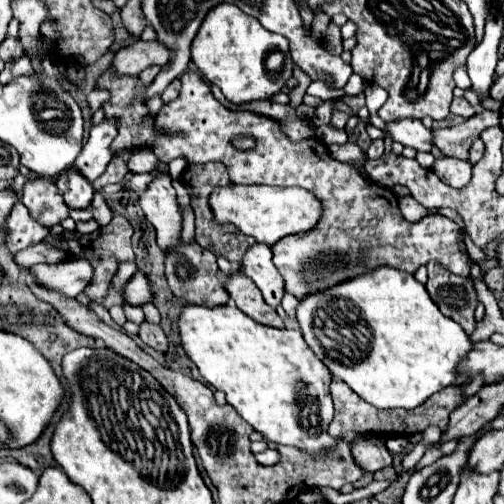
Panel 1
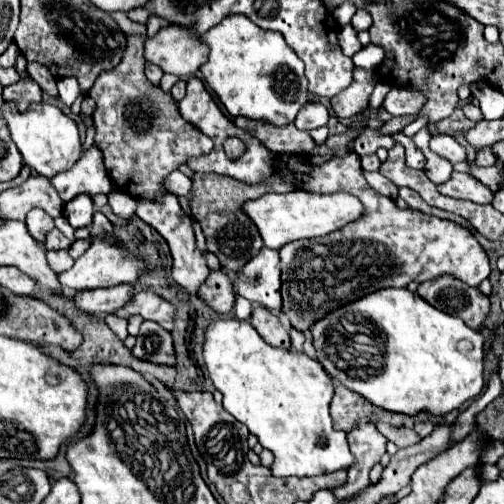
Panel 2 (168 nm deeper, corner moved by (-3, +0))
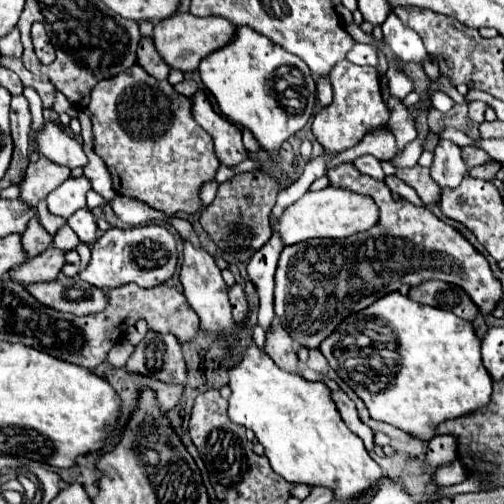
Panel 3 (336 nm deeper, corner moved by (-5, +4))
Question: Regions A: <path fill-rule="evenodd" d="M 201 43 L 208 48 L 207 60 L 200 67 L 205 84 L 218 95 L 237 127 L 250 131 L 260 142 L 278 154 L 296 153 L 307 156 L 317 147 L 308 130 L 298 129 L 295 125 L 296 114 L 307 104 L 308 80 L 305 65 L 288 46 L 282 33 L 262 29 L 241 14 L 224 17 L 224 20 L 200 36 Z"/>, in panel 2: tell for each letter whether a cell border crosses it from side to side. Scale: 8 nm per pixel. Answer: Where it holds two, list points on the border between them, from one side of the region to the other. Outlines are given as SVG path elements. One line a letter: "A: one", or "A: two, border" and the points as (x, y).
A: two, border (233, 118), (243, 115), (252, 119), (263, 119), (268, 123), (276, 125), (294, 122)

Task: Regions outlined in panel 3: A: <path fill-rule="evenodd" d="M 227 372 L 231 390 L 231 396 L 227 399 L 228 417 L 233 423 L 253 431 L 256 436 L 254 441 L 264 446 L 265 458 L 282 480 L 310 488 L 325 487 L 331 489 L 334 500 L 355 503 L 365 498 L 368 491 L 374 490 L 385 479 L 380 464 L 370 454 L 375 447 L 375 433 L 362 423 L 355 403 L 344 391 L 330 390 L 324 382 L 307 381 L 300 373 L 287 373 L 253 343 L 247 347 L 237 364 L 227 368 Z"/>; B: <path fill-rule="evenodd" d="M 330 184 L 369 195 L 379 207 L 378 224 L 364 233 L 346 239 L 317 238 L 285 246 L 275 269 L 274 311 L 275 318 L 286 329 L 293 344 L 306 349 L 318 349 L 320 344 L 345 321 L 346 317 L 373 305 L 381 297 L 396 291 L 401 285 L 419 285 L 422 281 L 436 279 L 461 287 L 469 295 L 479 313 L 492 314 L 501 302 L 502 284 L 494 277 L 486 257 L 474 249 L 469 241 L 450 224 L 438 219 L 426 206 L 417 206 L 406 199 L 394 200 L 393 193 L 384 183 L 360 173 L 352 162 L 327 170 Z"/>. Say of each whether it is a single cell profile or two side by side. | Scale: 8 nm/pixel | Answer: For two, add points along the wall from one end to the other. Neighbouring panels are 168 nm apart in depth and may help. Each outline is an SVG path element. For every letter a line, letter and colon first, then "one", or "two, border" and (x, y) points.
A: two, border (331, 390), (330, 398), (338, 416), (369, 451)
B: one

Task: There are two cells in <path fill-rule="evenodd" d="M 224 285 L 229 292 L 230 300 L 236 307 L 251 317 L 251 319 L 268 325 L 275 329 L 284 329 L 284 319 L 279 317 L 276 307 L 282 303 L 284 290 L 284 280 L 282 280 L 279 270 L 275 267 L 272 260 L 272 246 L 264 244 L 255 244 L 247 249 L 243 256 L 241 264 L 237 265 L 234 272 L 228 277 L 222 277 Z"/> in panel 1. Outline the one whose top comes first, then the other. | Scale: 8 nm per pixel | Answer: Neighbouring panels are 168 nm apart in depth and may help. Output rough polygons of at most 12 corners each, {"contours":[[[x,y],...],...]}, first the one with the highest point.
{"contours":[[[272,246],[247,249],[238,272],[259,289],[265,304],[282,303],[284,280]],[[235,268],[222,277],[230,300],[251,319],[284,329],[256,285]]]}

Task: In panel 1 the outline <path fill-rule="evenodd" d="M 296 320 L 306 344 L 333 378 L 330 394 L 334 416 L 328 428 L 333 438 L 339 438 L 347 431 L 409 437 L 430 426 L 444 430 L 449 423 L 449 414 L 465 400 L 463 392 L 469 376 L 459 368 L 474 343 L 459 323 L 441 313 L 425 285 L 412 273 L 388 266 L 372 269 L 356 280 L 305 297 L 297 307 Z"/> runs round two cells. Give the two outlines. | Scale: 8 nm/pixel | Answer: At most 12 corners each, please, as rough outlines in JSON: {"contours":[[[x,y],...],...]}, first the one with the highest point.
{"contours":[[[388,266],[301,300],[333,379],[383,410],[449,386],[474,348]],[[333,379],[328,432],[409,437],[444,430],[464,402],[462,386],[438,391],[413,410],[383,410]]]}

